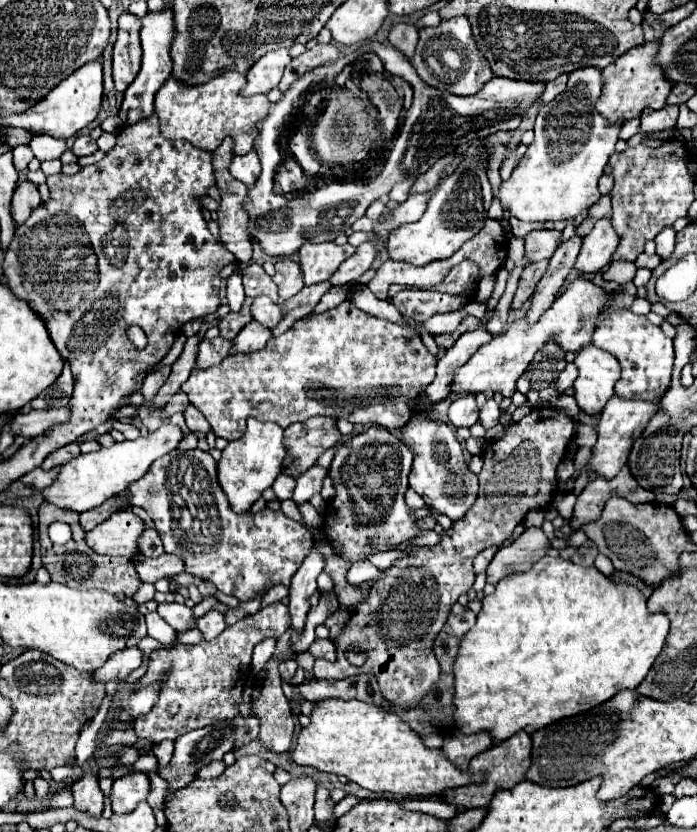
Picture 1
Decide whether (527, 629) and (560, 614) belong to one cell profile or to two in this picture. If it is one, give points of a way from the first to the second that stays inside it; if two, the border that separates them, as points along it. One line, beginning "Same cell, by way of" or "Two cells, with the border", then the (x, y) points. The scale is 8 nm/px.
Same cell, by way of (545, 627)

